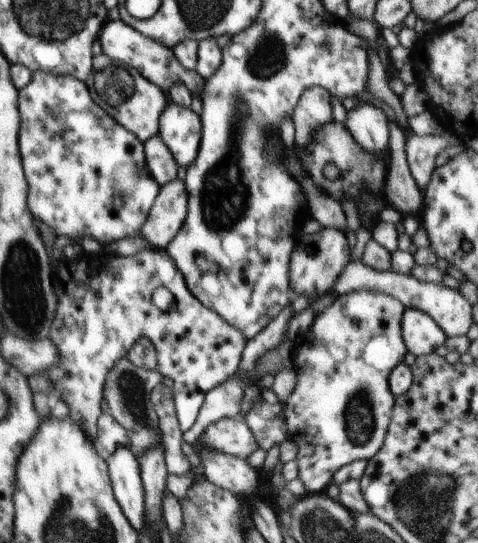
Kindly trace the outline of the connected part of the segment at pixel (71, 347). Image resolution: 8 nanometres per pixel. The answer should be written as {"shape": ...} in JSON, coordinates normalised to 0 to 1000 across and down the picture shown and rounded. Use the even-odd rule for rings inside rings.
{"shape":[[[172,455],[172,471],[146,479],[128,470],[115,512],[117,578],[109,589],[103,621],[121,641],[121,667],[100,685],[63,692],[63,715],[79,722],[113,722],[121,737],[130,737],[144,751],[144,768],[176,792],[176,799],[201,814],[205,803],[205,772],[213,762],[211,744],[218,735],[218,707],[226,685],[238,670],[266,656],[280,632],[297,622],[310,622],[328,648],[328,683],[356,696],[368,766],[377,788],[387,797],[400,792],[410,768],[427,744],[427,733],[450,711],[473,703],[502,678],[506,648],[519,634],[510,611],[477,597],[441,567],[427,564],[395,534],[385,508],[364,486],[345,460],[301,459],[280,471],[238,471],[220,455],[207,464],[186,468]],[[326,530],[351,530],[370,554],[368,571],[343,575],[322,560],[318,545]]]}

